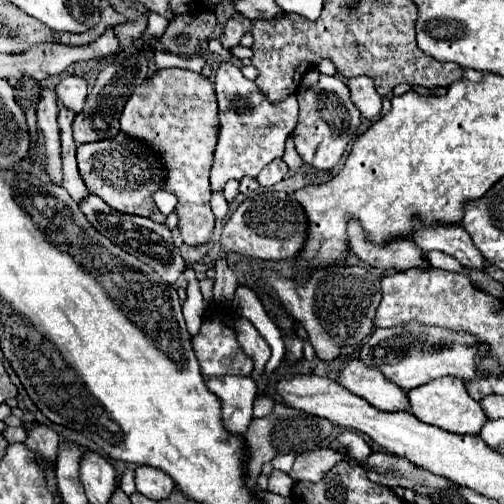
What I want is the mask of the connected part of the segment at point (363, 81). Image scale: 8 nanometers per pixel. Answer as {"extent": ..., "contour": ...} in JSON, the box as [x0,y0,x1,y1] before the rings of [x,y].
{"extent":[346,76,382,122],"contour":[[[358,76],[358,78],[350,78],[346,82],[346,86],[350,88],[350,98],[352,98],[354,106],[362,112],[362,116],[366,120],[374,122],[382,110],[382,98],[376,92],[374,82],[366,76]]]}

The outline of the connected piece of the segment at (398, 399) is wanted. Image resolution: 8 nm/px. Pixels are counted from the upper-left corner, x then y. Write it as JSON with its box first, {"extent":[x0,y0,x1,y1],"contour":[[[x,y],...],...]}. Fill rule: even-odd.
{"extent":[338,360,410,412],"contour":[[[350,360],[344,364],[338,372],[338,384],[346,386],[352,394],[358,394],[382,412],[410,410],[406,390],[398,388],[382,372],[362,364],[360,360]]]}

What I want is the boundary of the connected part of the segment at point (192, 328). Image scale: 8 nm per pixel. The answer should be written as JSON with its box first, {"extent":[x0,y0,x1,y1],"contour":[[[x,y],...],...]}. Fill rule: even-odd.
{"extent":[182,270,204,336],"contour":[[[186,270],[186,278],[188,278],[188,298],[184,300],[182,308],[184,308],[184,320],[186,320],[186,328],[190,332],[190,336],[196,336],[202,324],[202,314],[204,314],[204,302],[202,302],[202,294],[198,288],[198,278],[194,272]]]}

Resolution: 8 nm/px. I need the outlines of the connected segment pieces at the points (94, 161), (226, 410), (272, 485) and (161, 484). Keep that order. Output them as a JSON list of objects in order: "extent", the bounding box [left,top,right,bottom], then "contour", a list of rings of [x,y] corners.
[{"extent":[78,132,166,222],"contour":[[[118,132],[114,140],[108,138],[100,142],[82,144],[78,146],[78,170],[86,188],[98,198],[102,198],[110,208],[122,214],[144,216],[154,222],[166,222],[166,216],[160,214],[152,200],[152,194],[162,190],[164,164],[162,160],[158,160],[156,152],[148,144],[142,144],[126,136],[124,132]]]},{"extent":[206,376,256,434],"contour":[[[220,376],[206,382],[208,390],[218,396],[222,404],[224,428],[232,434],[244,434],[253,419],[253,403],[256,398],[256,382],[238,376]]]},{"extent":[268,470,294,496],"contour":[[[274,470],[270,474],[270,478],[268,478],[268,492],[280,494],[280,496],[290,496],[292,486],[294,486],[294,480],[288,474],[284,474],[284,472]]]},{"extent":[136,466,174,500],"contour":[[[150,466],[136,468],[136,490],[150,500],[164,500],[174,490],[174,480],[166,472]]]}]

